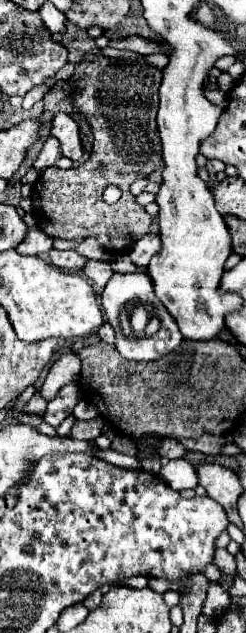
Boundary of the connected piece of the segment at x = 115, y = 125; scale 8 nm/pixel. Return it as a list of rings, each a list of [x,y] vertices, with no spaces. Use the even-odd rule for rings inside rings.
[[[84,55],[70,83],[74,85],[74,107],[86,115],[92,127],[94,149],[90,161],[84,161],[76,169],[48,167],[40,173],[32,187],[36,225],[50,237],[76,241],[96,237],[108,255],[126,255],[136,239],[148,235],[152,229],[152,217],[136,203],[136,197],[130,193],[130,183],[138,179],[138,173],[152,173],[156,163],[162,163],[156,129],[160,69],[148,65],[144,59],[126,61]],[[108,185],[122,189],[122,197],[114,205],[102,199]]]

